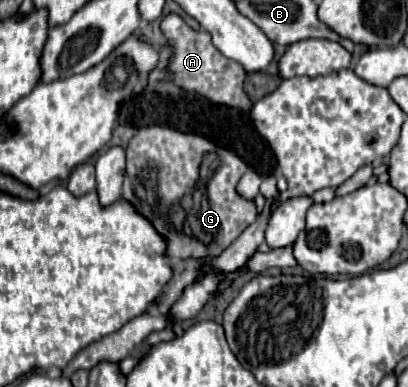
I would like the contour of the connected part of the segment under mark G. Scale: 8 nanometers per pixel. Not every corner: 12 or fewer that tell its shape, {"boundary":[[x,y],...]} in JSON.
{"boundary":[[144,126],[122,200],[168,258],[218,258],[254,220],[246,164]]}

